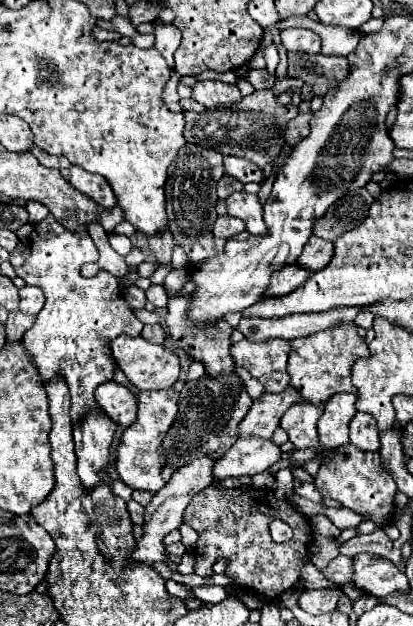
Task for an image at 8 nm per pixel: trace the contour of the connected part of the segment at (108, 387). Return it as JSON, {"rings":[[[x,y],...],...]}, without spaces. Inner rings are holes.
{"rings":[[[113,380],[101,384],[95,390],[95,400],[105,410],[105,414],[111,416],[113,422],[117,422],[125,428],[131,426],[137,418],[137,400],[125,386],[121,386]]]}

